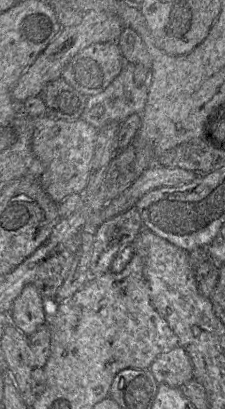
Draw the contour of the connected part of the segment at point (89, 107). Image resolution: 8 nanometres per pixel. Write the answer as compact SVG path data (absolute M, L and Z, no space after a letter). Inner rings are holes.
M124 61L119 75L102 92L88 97L86 107L80 119L89 123L98 131L111 122L122 123L134 113L142 114L147 101L150 71L148 80L143 85L135 83L134 71L135 64Z

